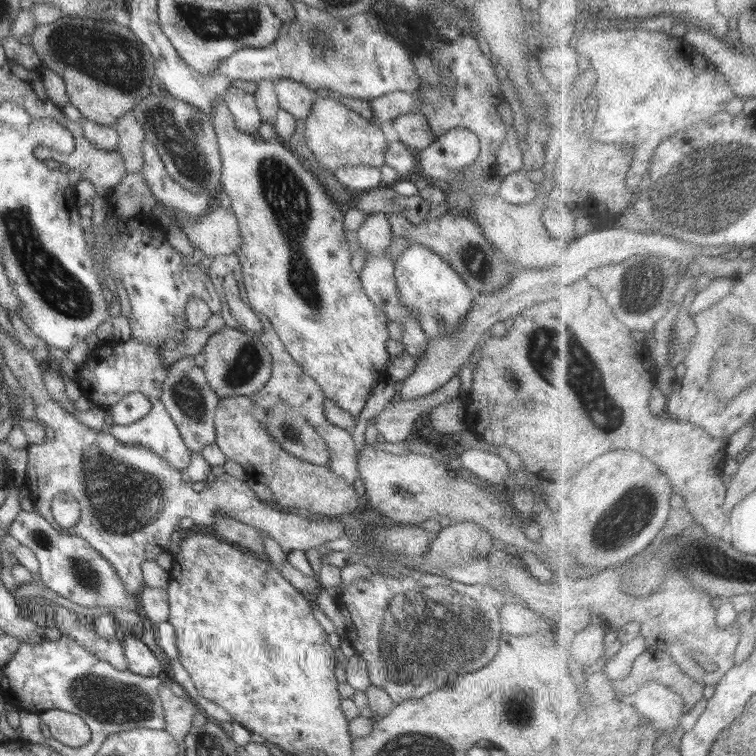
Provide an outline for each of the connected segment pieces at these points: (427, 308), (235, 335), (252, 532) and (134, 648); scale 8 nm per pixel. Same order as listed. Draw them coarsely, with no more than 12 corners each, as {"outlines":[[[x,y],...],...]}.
{"outlines":[[[434,251],[394,260],[398,301],[428,339],[451,334],[476,293]],[[252,334],[208,338],[203,372],[218,399],[260,391],[271,357]],[[216,513],[215,535],[231,545],[266,553],[260,532]],[[134,633],[121,636],[130,672],[158,677],[163,666]]]}

